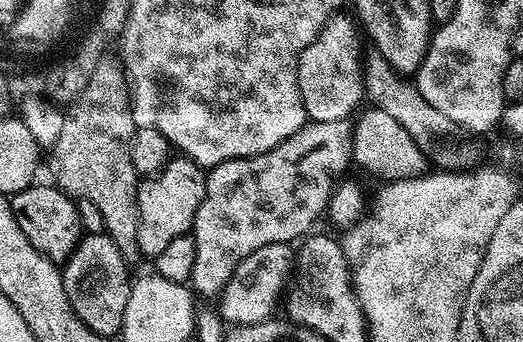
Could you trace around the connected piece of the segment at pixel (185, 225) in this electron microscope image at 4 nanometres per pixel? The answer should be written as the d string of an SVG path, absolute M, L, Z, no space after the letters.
M185 155L175 156L162 172L145 178L138 187L138 252L153 259L168 248L172 239L187 236L193 230L196 211L204 199L207 170Z

